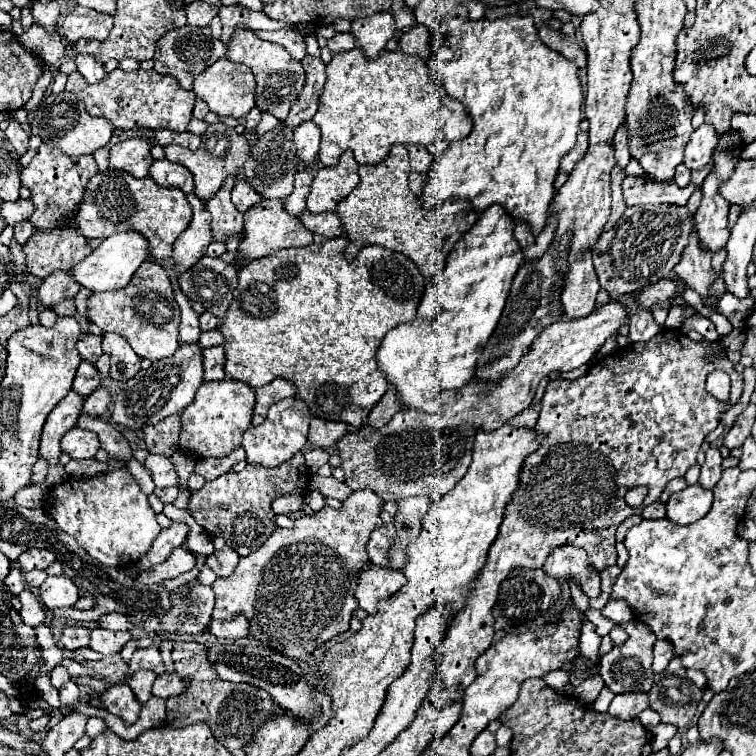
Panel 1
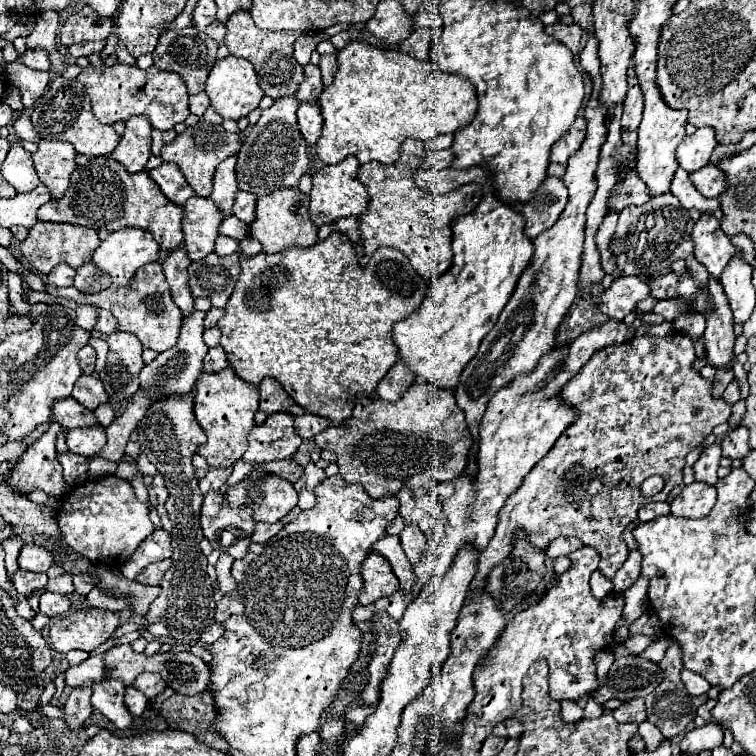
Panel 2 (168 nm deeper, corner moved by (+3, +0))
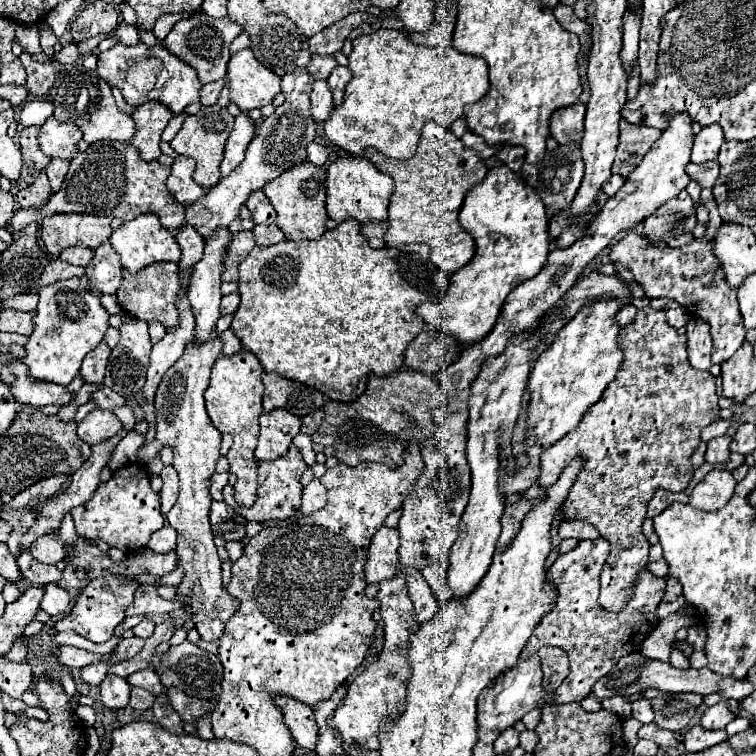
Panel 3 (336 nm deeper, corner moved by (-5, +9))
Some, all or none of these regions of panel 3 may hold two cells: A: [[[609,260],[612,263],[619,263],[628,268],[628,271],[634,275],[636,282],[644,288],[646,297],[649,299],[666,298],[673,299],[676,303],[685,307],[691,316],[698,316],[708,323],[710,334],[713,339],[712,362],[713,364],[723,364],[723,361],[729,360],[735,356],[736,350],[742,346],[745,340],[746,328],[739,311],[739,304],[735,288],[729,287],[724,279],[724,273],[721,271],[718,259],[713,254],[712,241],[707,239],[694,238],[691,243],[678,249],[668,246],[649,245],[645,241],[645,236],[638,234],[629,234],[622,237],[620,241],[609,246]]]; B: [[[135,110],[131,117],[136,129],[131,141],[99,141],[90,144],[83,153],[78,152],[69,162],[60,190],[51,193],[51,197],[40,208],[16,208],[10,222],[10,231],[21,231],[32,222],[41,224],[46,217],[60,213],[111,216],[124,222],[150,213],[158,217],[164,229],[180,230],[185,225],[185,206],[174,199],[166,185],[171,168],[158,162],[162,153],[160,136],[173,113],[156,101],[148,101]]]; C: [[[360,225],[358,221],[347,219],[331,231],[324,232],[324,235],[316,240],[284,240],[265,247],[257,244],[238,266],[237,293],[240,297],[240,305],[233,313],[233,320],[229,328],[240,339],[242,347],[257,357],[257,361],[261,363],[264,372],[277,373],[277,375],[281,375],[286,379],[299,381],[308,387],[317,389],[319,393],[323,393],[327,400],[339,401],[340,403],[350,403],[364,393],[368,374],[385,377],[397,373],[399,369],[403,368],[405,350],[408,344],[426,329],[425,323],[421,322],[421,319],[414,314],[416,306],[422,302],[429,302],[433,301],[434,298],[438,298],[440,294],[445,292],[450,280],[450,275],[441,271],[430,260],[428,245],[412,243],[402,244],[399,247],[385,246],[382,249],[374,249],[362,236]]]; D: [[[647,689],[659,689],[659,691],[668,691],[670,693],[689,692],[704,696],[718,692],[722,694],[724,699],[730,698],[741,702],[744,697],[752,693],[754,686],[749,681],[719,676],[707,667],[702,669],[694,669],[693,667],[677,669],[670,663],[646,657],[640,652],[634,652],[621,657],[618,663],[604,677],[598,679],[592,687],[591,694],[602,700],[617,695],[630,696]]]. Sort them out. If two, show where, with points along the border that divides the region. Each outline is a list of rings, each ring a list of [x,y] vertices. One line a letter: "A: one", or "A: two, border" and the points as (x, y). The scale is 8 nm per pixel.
A: one
B: two, border (128, 142), (144, 160), (157, 160)
C: one
D: one

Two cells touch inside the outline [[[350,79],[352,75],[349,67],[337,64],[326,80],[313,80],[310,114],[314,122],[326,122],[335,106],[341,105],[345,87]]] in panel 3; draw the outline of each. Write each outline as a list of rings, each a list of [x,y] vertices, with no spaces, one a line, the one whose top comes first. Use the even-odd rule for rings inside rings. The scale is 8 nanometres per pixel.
[[[337,64],[325,80],[333,92],[335,106],[341,105],[345,87],[350,79],[352,79],[352,75],[349,67]]]
[[[313,80],[313,89],[310,94],[310,114],[314,122],[324,123],[335,108],[333,92],[325,80]]]

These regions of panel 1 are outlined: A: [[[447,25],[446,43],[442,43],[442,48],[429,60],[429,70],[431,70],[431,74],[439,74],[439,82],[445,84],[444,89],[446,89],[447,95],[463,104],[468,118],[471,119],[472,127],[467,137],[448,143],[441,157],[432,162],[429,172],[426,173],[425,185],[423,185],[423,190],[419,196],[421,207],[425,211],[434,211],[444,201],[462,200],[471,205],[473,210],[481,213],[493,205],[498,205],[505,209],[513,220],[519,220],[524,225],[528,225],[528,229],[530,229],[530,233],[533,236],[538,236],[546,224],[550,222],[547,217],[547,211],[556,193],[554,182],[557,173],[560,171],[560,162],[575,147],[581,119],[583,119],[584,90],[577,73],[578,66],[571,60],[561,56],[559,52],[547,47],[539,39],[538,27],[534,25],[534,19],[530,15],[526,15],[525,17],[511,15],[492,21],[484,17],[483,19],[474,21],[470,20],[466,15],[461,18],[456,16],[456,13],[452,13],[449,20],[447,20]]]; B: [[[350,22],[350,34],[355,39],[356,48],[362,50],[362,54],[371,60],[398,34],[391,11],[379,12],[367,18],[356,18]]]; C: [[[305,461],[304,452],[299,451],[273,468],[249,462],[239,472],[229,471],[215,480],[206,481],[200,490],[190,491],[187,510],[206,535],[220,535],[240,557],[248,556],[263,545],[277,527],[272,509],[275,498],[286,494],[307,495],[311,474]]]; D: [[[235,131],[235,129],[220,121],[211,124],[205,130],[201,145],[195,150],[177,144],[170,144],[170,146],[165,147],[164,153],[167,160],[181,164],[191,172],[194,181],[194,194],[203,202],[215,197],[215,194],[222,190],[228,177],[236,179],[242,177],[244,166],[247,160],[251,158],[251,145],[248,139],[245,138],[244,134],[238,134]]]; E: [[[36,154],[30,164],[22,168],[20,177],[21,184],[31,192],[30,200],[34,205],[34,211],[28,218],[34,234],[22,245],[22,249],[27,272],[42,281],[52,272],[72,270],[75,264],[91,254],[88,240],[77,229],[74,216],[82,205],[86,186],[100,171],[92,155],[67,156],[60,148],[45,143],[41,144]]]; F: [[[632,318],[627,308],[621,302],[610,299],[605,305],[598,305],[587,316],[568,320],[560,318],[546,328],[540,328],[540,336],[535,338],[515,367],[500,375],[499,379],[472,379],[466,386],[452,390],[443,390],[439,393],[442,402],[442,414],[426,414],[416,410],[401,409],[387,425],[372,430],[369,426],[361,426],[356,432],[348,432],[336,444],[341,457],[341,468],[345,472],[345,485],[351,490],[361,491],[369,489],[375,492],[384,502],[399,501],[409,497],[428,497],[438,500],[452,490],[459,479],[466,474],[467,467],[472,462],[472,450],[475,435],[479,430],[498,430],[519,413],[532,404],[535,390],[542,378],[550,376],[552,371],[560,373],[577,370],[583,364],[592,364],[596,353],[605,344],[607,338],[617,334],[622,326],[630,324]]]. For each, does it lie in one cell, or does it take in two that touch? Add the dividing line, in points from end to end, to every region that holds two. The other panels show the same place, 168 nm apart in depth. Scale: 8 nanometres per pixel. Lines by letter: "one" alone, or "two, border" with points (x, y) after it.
A: one
B: one
C: one
D: one
E: two, border (76, 228), (56, 228), (48, 232), (34, 231)
F: one

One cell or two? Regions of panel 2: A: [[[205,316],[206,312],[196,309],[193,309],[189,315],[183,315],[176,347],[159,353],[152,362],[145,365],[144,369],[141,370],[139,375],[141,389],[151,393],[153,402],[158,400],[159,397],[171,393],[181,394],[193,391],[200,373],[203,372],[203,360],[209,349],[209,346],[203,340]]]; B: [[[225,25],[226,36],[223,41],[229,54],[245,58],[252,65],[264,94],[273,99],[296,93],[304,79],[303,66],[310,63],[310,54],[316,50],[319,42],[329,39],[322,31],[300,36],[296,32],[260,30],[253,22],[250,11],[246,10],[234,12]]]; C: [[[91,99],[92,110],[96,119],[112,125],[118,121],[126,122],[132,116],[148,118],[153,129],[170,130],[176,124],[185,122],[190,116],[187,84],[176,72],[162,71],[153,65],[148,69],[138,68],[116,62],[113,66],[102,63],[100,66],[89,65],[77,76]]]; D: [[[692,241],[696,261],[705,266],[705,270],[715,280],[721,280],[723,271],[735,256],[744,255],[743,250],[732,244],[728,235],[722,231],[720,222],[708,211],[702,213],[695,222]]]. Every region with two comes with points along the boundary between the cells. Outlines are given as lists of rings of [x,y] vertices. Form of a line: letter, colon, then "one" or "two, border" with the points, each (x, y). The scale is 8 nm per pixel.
A: one
B: two, border (299, 35), (293, 43), (292, 53), (293, 57), (302, 67)
C: one
D: one

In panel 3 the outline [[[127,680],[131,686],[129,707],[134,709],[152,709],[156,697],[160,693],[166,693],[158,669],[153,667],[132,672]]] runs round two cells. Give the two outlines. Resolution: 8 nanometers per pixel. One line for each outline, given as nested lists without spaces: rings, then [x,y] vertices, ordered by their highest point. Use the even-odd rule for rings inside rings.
[[[153,667],[132,672],[127,680],[130,686],[147,689],[152,695],[158,696],[160,693],[166,693],[166,690],[160,681],[158,669]]]
[[[131,686],[129,707],[139,710],[152,709],[157,696],[150,694],[147,689]]]

